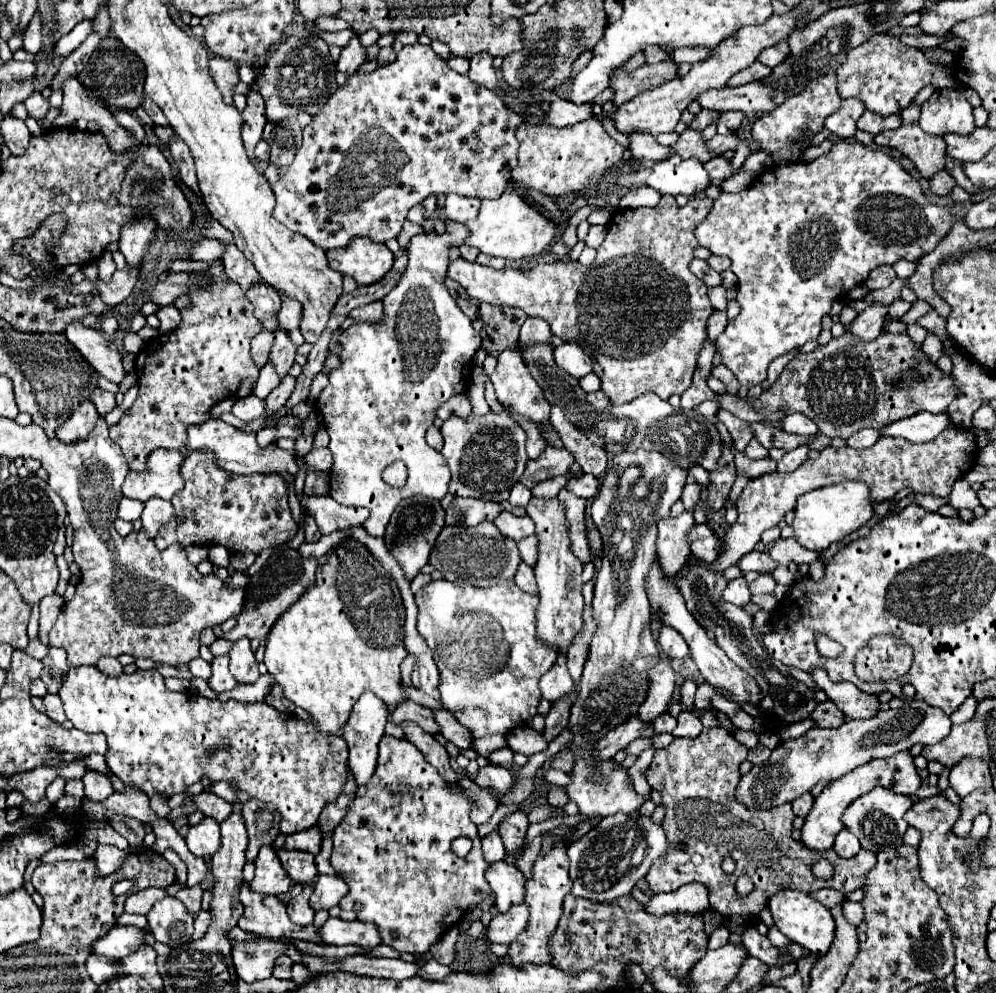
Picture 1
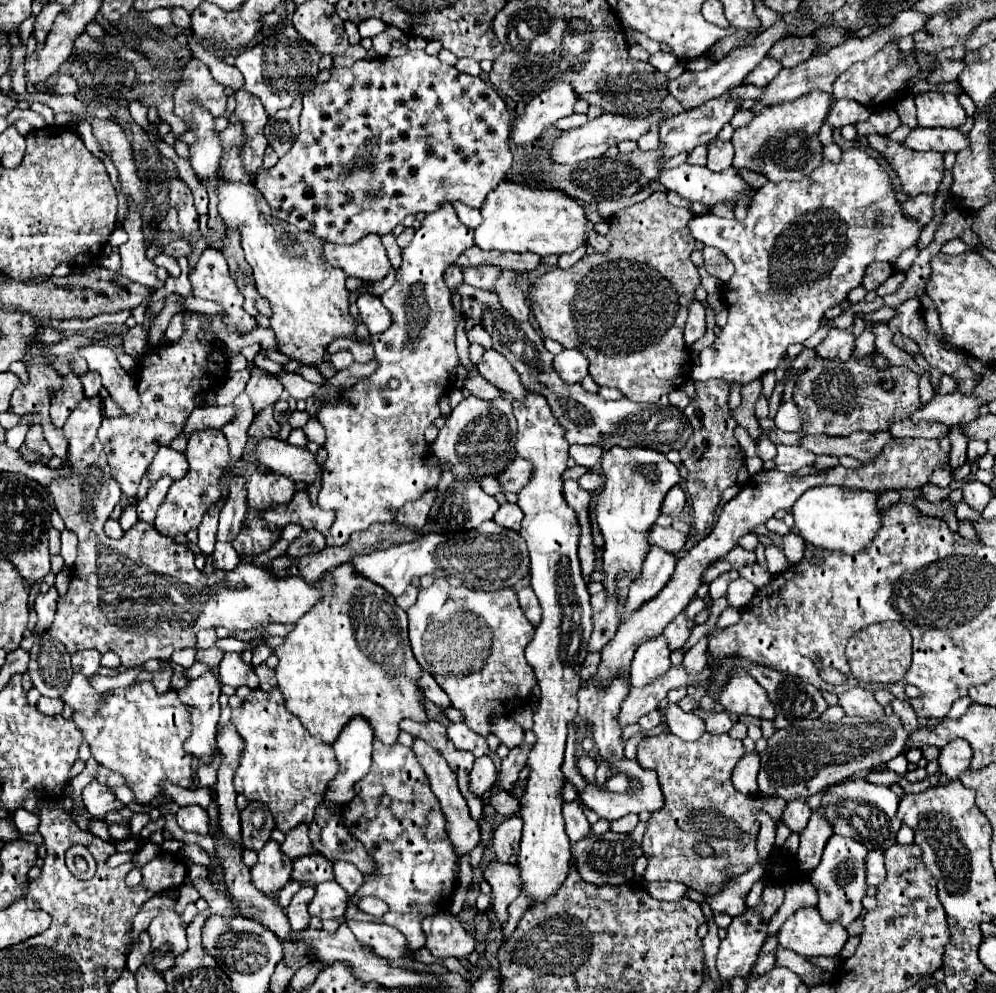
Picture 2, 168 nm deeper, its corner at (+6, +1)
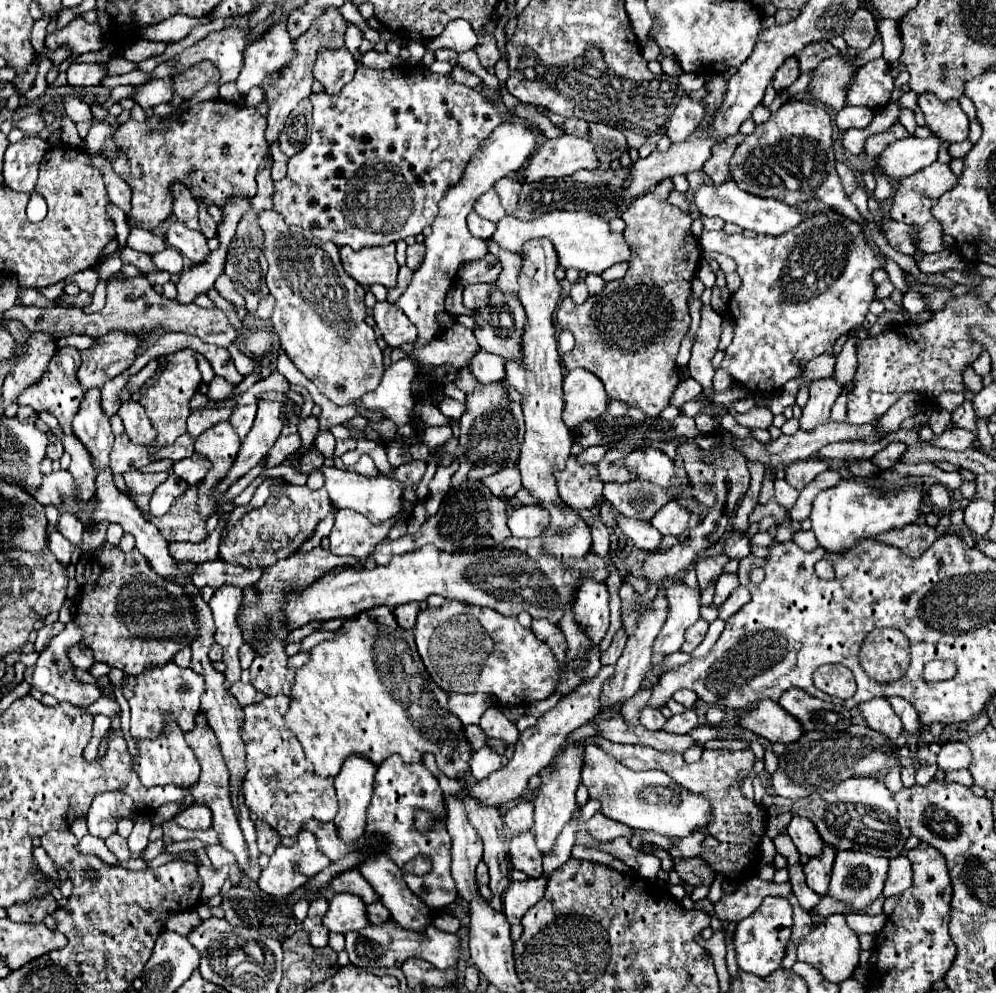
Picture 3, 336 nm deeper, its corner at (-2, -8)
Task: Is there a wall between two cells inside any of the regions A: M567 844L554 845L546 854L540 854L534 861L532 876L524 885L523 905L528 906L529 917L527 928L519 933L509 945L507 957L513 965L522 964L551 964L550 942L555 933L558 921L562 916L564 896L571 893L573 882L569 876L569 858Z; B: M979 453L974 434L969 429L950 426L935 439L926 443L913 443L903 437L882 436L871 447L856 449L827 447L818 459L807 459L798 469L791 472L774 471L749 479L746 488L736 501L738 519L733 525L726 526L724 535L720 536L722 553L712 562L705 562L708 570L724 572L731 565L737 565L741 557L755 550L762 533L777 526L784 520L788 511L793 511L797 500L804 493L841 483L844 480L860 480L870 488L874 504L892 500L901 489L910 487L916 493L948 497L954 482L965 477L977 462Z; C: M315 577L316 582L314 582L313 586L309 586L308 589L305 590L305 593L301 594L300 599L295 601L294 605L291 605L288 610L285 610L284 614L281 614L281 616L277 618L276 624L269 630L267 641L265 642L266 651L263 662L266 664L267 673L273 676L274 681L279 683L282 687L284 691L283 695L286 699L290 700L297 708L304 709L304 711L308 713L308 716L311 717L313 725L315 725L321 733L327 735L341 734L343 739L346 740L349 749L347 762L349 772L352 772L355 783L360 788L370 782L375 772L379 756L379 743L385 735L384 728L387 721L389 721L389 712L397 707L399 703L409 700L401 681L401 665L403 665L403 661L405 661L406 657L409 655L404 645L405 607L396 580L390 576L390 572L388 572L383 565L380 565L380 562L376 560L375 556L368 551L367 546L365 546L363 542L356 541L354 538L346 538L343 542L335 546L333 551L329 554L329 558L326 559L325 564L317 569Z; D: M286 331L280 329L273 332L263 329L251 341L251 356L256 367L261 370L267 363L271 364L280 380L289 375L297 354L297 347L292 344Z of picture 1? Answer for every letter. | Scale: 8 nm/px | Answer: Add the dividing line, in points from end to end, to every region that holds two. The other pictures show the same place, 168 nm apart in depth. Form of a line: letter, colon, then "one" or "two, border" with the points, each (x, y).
A: one
B: one
C: two, border (390, 710), (373, 692), (365, 691), (355, 701), (341, 733)
D: two, border (275, 332), (267, 354), (266, 360), (268, 362)

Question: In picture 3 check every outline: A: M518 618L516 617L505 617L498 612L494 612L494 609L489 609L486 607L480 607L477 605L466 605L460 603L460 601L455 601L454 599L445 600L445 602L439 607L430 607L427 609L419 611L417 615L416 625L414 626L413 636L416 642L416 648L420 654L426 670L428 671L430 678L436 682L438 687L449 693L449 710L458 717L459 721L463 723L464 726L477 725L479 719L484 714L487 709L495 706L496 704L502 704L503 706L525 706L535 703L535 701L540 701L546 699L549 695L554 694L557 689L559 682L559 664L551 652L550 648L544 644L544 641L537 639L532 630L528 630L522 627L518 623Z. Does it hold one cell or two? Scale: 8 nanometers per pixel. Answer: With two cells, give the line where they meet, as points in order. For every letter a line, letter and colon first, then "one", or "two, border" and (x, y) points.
A: two, border (449, 694), (451, 692), (486, 692), (496, 703)

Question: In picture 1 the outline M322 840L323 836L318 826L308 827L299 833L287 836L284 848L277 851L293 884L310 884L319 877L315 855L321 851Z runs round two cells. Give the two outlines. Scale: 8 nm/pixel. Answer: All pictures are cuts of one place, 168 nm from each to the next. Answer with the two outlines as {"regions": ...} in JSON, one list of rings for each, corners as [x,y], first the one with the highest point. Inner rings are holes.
{"regions":[[[[318,826],[308,827],[299,833],[292,833],[287,836],[284,848],[288,850],[305,851],[317,855],[321,851],[323,836],[318,830]]],[[[286,848],[277,851],[278,857],[292,879],[293,884],[310,884],[319,877],[315,864],[315,856],[312,853],[298,850],[288,850]]]]}

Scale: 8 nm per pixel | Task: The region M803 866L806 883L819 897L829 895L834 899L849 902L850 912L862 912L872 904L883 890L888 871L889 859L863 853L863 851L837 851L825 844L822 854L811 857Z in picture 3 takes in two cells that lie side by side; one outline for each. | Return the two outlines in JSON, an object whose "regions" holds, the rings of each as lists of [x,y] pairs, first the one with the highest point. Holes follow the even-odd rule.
{"regions":[[[[825,844],[822,848],[822,854],[817,857],[811,857],[803,871],[806,877],[806,883],[812,891],[815,891],[819,897],[824,897],[829,891],[830,878],[837,850],[831,848],[831,845]]],[[[837,851],[827,895],[841,902],[849,902],[850,912],[862,912],[882,893],[888,871],[889,859],[884,857],[869,855],[863,851]]]]}

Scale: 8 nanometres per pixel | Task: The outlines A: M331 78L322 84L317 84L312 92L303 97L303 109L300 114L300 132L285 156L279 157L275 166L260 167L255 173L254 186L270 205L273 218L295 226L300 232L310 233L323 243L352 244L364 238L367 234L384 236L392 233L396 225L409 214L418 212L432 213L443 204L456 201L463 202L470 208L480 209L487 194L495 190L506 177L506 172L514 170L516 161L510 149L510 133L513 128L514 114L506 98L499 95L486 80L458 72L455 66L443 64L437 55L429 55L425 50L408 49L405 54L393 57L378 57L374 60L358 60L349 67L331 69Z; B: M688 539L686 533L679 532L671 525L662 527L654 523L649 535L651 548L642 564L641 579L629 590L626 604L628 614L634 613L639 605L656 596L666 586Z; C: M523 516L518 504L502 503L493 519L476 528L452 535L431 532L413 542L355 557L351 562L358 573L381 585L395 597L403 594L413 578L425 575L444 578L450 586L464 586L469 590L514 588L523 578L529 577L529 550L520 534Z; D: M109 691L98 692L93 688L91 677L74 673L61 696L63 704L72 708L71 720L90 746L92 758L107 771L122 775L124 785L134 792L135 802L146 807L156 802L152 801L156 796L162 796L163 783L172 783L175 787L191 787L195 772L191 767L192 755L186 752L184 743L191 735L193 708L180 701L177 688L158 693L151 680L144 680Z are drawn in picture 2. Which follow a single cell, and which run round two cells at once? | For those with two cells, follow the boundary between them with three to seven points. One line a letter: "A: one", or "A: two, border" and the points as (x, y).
A: one
B: two, border (651, 545), (656, 543), (662, 548), (678, 554)
C: two, border (492, 519), (500, 525), (519, 533)
D: one

